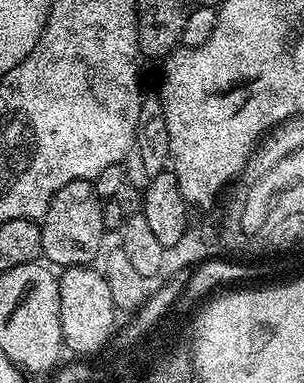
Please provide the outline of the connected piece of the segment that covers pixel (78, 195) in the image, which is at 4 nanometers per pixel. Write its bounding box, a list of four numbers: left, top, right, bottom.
[40,179,107,269]

